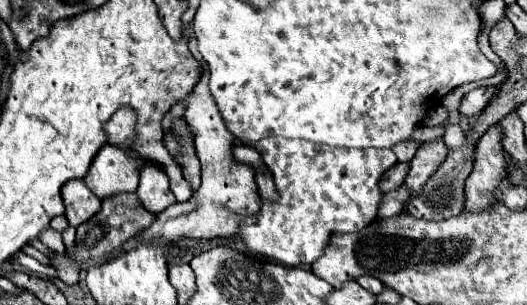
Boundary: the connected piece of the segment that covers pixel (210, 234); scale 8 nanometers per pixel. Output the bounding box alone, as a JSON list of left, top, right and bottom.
[142,23,260,241]

